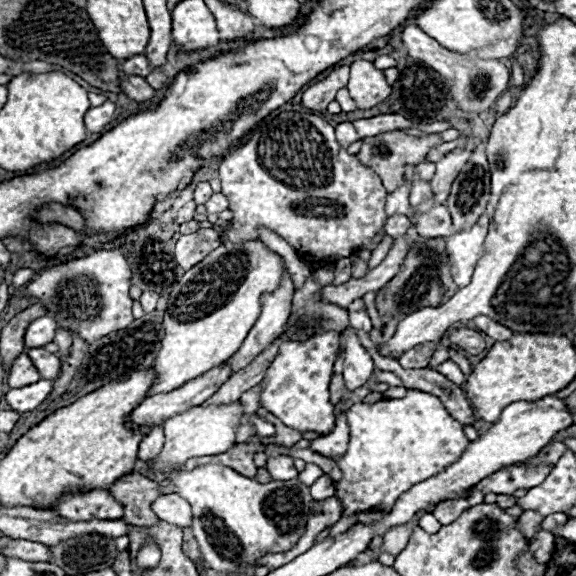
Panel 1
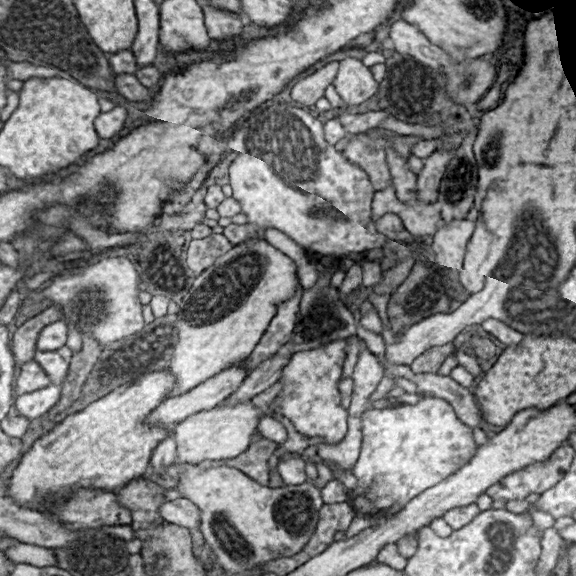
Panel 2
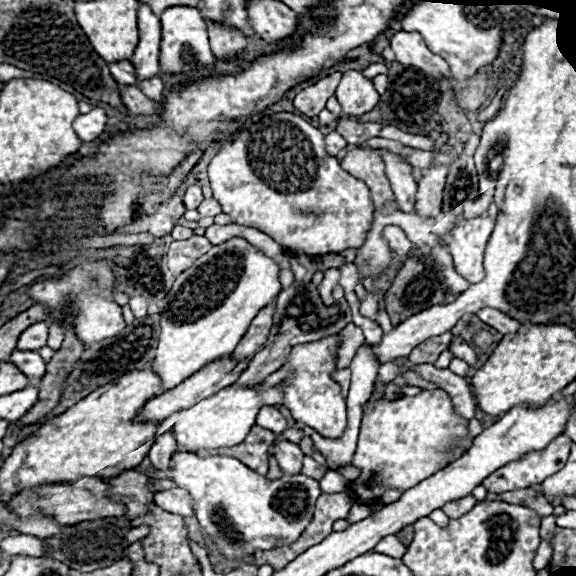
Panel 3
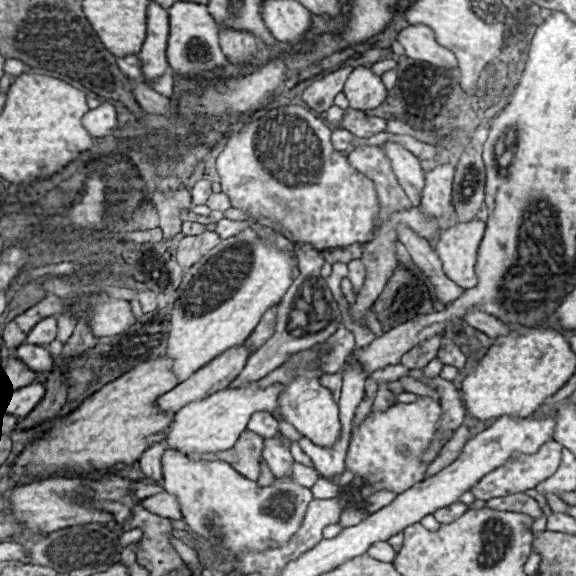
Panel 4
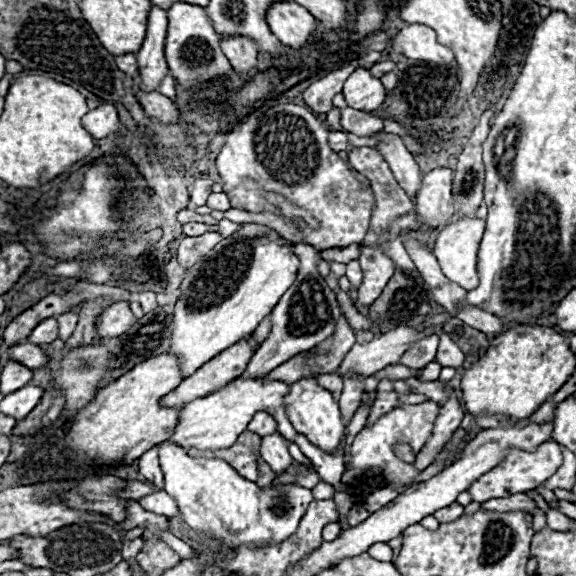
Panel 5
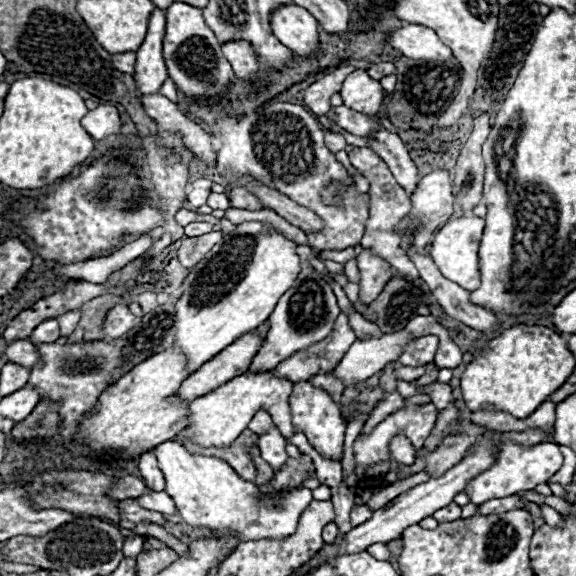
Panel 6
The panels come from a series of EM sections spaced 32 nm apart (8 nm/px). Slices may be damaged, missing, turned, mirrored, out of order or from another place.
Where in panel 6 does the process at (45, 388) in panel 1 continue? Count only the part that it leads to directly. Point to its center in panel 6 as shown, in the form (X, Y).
(22, 403)

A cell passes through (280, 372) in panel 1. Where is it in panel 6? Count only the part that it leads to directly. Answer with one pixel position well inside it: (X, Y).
(313, 412)

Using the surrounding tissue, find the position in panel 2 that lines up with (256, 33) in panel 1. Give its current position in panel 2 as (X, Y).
(245, 28)

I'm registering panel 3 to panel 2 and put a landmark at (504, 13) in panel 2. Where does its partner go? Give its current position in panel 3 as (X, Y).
(506, 23)

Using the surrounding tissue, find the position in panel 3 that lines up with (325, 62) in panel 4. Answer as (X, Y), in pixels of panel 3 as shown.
(316, 67)

